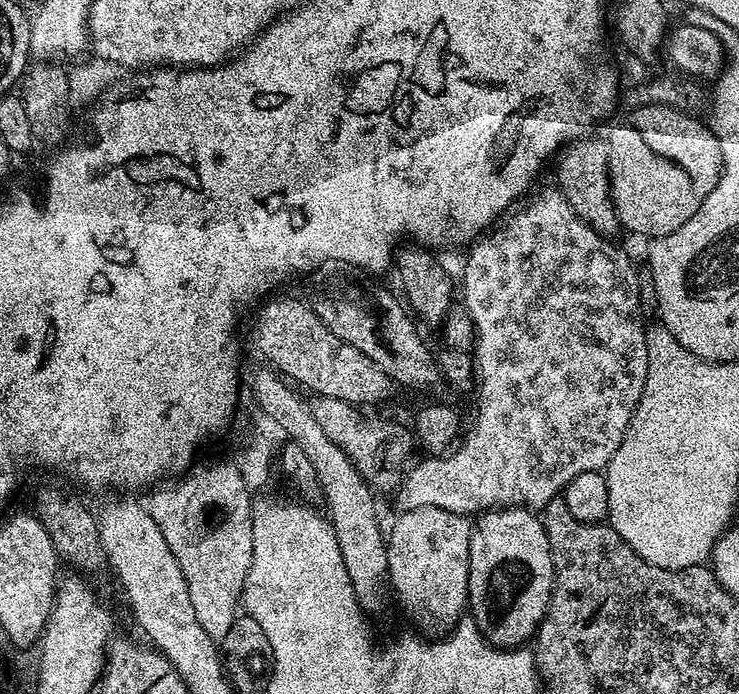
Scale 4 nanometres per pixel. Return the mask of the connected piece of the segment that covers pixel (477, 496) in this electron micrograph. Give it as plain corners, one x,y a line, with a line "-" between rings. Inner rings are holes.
555,187
552,188
546,189
545,192
538,193
537,196
521,210
521,212
513,211
511,213
511,216
513,215
512,221
510,221
505,228
497,227
495,231
491,233
493,236
490,237
489,240
480,238
471,245
471,247
473,246
472,253
469,254
468,261
464,264
464,297
462,297
462,303
465,310
470,314
472,321
476,323
476,343
474,345
474,393
476,392
476,417
473,418
472,425
470,425
469,428
467,425
462,439
451,449
451,451
447,454
429,455
427,458
424,458
428,460
418,461
417,464
405,474
404,481
401,482
400,489
396,492
396,504
398,506
397,509
399,509
400,512
413,512
419,508
437,508
438,510
453,512
459,516
471,517
473,514
487,512
493,508
527,508
529,510
543,510
549,502
557,499
557,497
563,493
560,492
563,488
565,491
565,489
571,485
572,480
578,478
578,474
582,474
583,472
599,472
607,469
614,458
614,450
618,450
618,446
622,442
626,430
630,426
634,410
642,398
642,390
646,386
646,374
648,373
648,351
646,350
646,334
644,333
646,319
644,320
644,312
640,309
640,276
636,273
636,268
632,265
631,258
628,257
618,245
611,244
611,242
608,241
611,239
609,239
605,233
595,232
585,220
578,218
578,214
574,214
574,210
570,206
570,202
565,198
563,192
557,190

